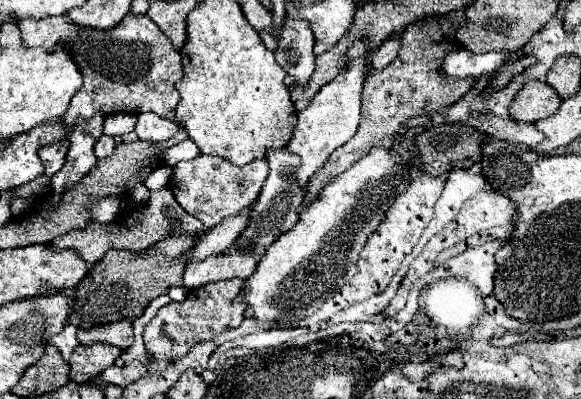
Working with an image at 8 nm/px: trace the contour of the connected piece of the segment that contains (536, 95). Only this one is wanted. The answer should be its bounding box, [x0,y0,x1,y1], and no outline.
[510,80,560,122]

